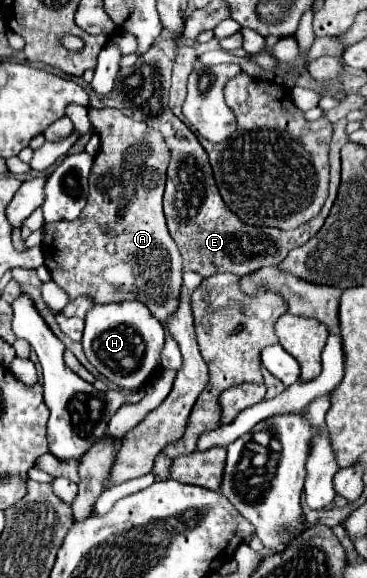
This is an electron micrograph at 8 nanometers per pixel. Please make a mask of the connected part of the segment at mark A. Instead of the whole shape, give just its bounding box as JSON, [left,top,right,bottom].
[42,107,182,323]

